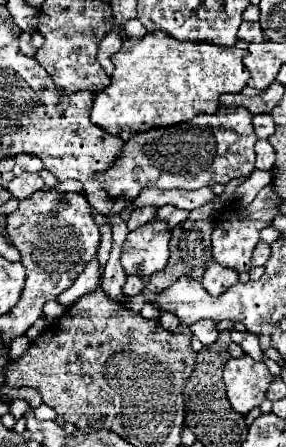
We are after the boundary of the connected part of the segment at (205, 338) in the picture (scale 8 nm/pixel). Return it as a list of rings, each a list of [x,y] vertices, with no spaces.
[[[202,319],[194,323],[190,329],[202,341],[202,345],[212,345],[218,339],[216,333],[220,333],[220,329],[216,327],[216,321],[210,321],[210,319]]]

